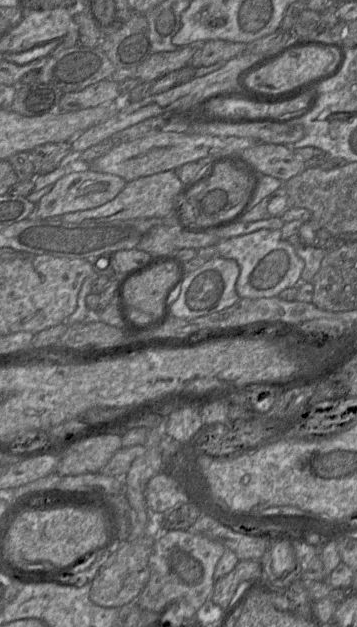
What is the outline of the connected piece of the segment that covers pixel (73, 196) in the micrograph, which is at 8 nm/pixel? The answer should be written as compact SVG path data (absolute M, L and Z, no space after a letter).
M91 169L85 171L72 171L58 179L51 190L42 196L35 204L34 217L47 219L64 213L87 210L99 207L112 199L125 187L126 181L116 175L99 173Z

